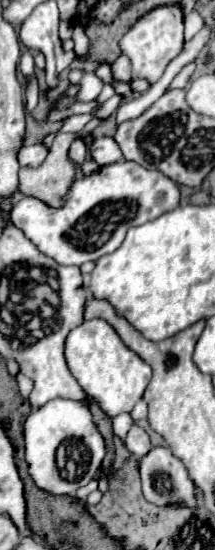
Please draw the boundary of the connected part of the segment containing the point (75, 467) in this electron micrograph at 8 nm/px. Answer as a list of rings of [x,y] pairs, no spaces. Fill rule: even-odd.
[[[55,398],[41,408],[33,410],[25,420],[25,460],[29,466],[29,474],[35,480],[35,484],[51,494],[75,494],[79,486],[85,486],[89,480],[95,478],[97,470],[101,468],[101,460],[105,456],[105,442],[103,436],[93,422],[91,410],[77,400],[65,400]]]

